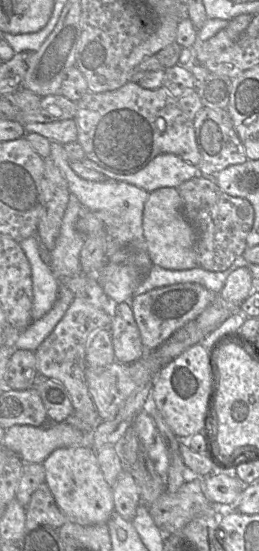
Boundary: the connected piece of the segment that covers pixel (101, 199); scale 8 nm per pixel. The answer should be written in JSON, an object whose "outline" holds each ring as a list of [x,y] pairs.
{"outline":[[[50,141],[50,147],[50,157],[65,178],[71,195],[87,210],[93,212],[108,211],[118,216],[128,226],[132,232],[132,254],[130,256],[130,263],[140,269],[144,278],[149,272],[151,265],[153,265],[147,252],[147,243],[143,232],[143,210],[150,193],[123,181],[108,179],[103,182],[93,182],[84,180],[70,167],[71,161],[67,157],[62,144]]]}

